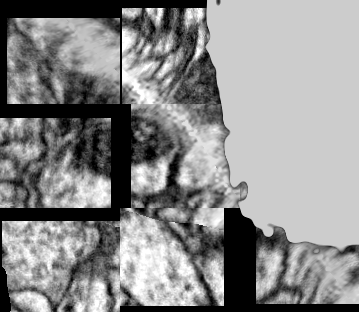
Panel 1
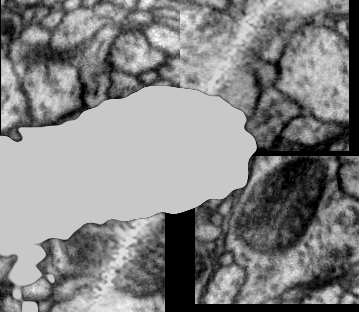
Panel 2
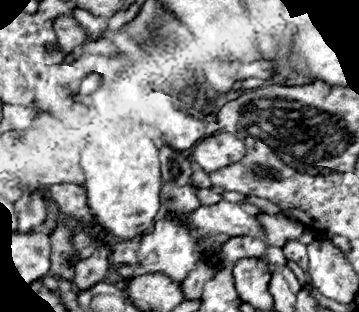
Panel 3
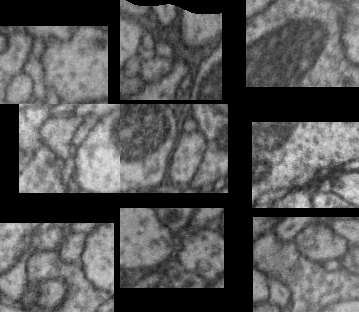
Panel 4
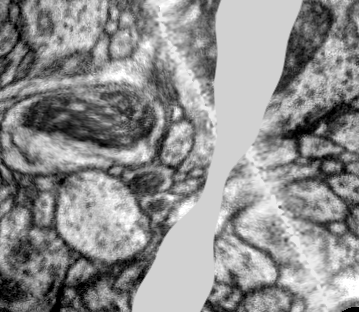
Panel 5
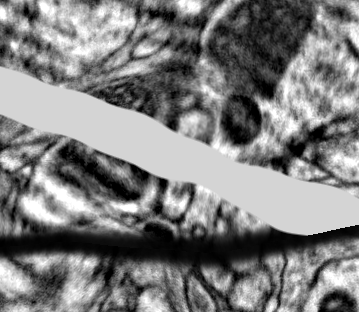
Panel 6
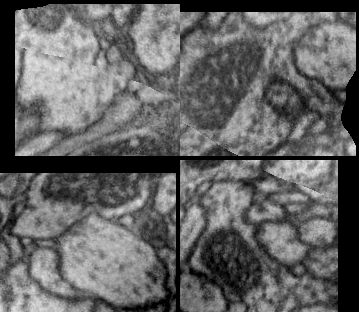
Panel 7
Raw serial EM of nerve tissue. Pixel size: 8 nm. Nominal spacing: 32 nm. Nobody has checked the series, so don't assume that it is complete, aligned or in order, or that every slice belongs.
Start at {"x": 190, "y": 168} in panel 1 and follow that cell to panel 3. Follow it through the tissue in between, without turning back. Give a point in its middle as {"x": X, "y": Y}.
{"x": 225, "y": 149}

